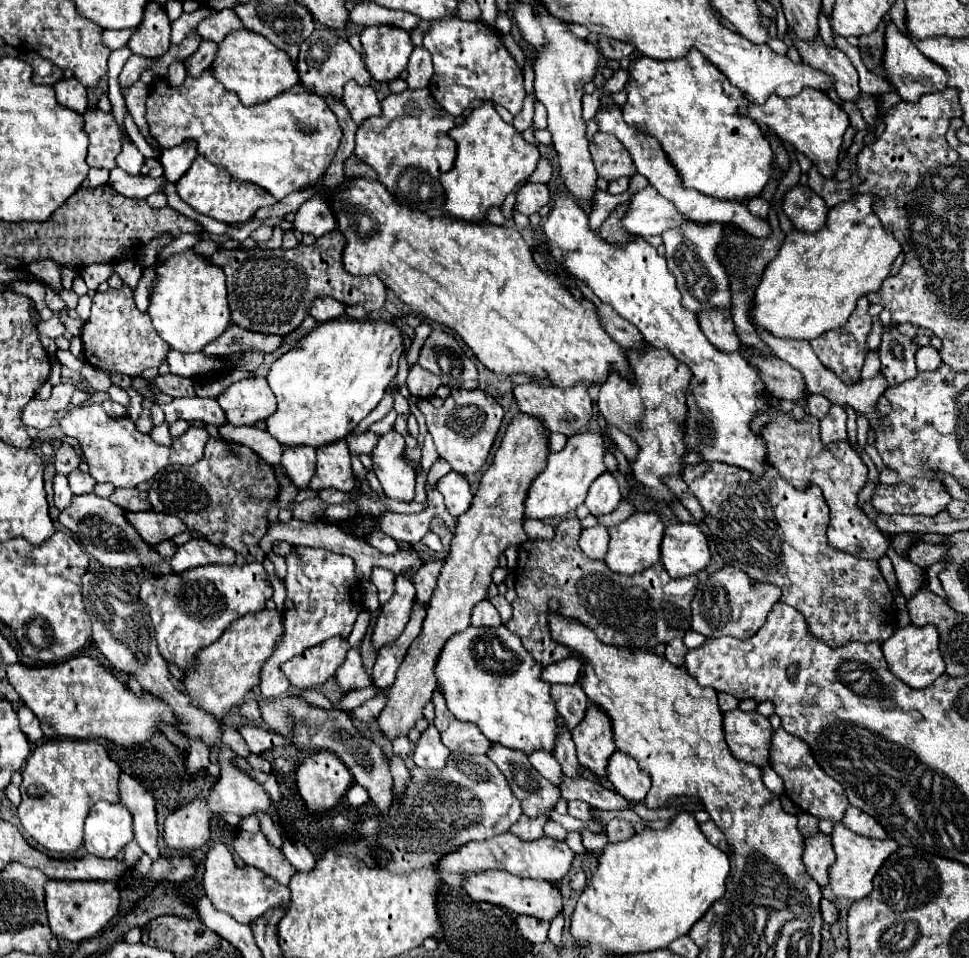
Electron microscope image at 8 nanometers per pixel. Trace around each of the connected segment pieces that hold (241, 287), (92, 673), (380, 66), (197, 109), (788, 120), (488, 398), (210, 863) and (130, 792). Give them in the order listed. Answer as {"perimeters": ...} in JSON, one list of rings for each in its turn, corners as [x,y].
{"perimeters":[[[[330,231],[316,239],[314,245],[294,249],[232,249],[216,251],[208,261],[220,267],[226,275],[228,303],[232,313],[232,323],[258,333],[288,335],[300,327],[308,315],[312,301],[316,297],[334,297],[344,305],[362,305],[368,313],[384,307],[386,287],[384,283],[372,277],[354,277],[344,271],[342,265],[344,235]]],[[[86,655],[72,657],[64,663],[50,667],[24,667],[20,663],[8,665],[8,683],[20,695],[22,703],[40,719],[42,731],[48,739],[96,739],[104,737],[118,745],[130,747],[146,743],[164,723],[176,723],[168,705],[160,705],[150,693],[138,699],[126,685],[122,685],[112,670],[104,669],[96,659]]],[[[388,25],[368,27],[360,35],[362,59],[376,83],[388,83],[398,79],[406,69],[412,53],[410,33],[400,29],[388,29]]],[[[206,69],[200,77],[186,75],[178,87],[172,87],[166,77],[158,77],[152,83],[150,95],[146,99],[146,121],[150,135],[156,139],[162,151],[192,139],[196,141],[198,155],[204,155],[222,169],[226,167],[228,175],[234,179],[252,181],[268,189],[278,201],[324,175],[342,139],[342,129],[336,121],[336,115],[322,101],[322,97],[316,97],[316,93],[282,93],[266,103],[246,107],[234,93],[224,89],[224,85],[212,75],[212,69]]],[[[802,89],[796,97],[790,99],[772,95],[764,105],[750,105],[748,109],[742,109],[742,115],[768,125],[782,141],[788,141],[796,151],[804,153],[818,167],[822,177],[830,179],[836,175],[838,155],[850,119],[826,93],[820,93],[818,89]]],[[[456,389],[448,395],[448,399],[444,401],[444,405],[440,409],[436,409],[428,399],[420,399],[418,409],[426,417],[428,433],[432,435],[432,439],[436,443],[438,455],[442,459],[446,459],[456,473],[462,473],[462,475],[476,473],[486,463],[490,447],[496,439],[496,433],[498,433],[502,417],[504,417],[502,407],[496,403],[496,399],[492,395],[488,395],[486,391],[480,391],[480,389],[476,389],[476,391]]],[[[216,843],[206,855],[204,887],[206,887],[206,895],[210,897],[216,909],[226,911],[238,923],[244,923],[244,925],[252,925],[268,909],[290,907],[290,889],[286,885],[280,885],[278,881],[274,881],[272,877],[268,877],[264,871],[256,867],[238,867],[232,859],[230,849],[224,843]]],[[[122,773],[120,803],[132,813],[134,839],[152,861],[158,861],[160,849],[158,849],[158,823],[154,811],[154,797],[134,777]]]]}

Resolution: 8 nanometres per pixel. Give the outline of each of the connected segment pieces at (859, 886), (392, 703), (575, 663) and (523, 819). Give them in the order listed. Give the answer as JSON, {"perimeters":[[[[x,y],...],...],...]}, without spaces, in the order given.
{"perimeters":[[[[836,823],[832,833],[832,847],[836,853],[836,863],[830,867],[830,885],[822,889],[822,895],[826,899],[846,897],[850,901],[856,901],[872,891],[872,879],[876,871],[898,849],[898,843],[892,839],[866,839],[852,833],[850,829],[844,829],[842,823]]],[[[518,413],[508,425],[492,465],[488,467],[488,471],[480,481],[472,507],[458,517],[458,527],[452,537],[452,547],[442,565],[438,587],[426,609],[422,631],[412,641],[396,673],[396,681],[386,693],[388,705],[382,709],[378,717],[378,725],[388,735],[390,741],[398,735],[406,735],[414,727],[416,719],[422,717],[422,709],[432,699],[432,693],[438,685],[434,675],[438,655],[452,635],[464,631],[470,625],[472,607],[478,601],[486,599],[488,585],[492,583],[492,571],[498,567],[498,555],[506,547],[520,545],[522,541],[528,539],[522,529],[524,501],[532,481],[546,467],[548,453],[550,453],[548,429],[534,415]]],[[[566,657],[542,669],[541,679],[548,683],[566,683],[572,685],[578,681],[582,661],[576,657]]],[[[520,815],[520,819],[510,827],[510,831],[520,837],[520,839],[538,839],[540,835],[544,835],[542,827],[546,823],[546,817],[528,817],[528,815]]]]}

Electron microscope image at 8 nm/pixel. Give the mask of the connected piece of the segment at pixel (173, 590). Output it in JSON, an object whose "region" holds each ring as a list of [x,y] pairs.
{"region":[[[246,563],[246,565],[200,565],[186,569],[184,573],[160,573],[154,575],[140,585],[140,599],[150,609],[150,619],[156,631],[156,643],[160,655],[166,659],[166,663],[176,665],[182,673],[192,669],[196,665],[196,653],[202,647],[208,647],[214,643],[232,621],[240,619],[246,613],[262,611],[266,607],[266,601],[272,597],[272,585],[268,581],[268,573],[264,571],[262,563]]]}

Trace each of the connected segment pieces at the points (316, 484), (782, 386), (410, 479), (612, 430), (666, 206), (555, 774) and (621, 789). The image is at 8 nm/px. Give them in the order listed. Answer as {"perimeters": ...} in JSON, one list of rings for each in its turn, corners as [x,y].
{"perimeters":[[[[334,441],[332,445],[316,449],[316,473],[306,489],[318,491],[322,487],[334,487],[340,491],[350,491],[354,483],[356,481],[346,441]]],[[[742,353],[756,369],[760,369],[760,377],[768,381],[768,391],[778,401],[794,401],[802,403],[806,397],[806,383],[804,375],[788,365],[786,361],[780,361],[776,357],[748,357],[748,353]]],[[[390,429],[380,437],[372,451],[372,469],[386,495],[396,501],[414,499],[416,471],[402,459],[404,449],[404,435],[400,435],[396,429]]],[[[606,425],[606,433],[610,435],[610,439],[618,445],[618,449],[624,453],[626,461],[632,461],[638,455],[638,447],[632,441],[632,437],[628,437],[626,433],[622,433],[620,429],[616,429],[614,425]]],[[[648,185],[646,189],[632,195],[632,203],[622,219],[622,225],[630,233],[650,237],[662,235],[666,229],[674,229],[684,221],[688,221],[688,217]]],[[[530,753],[530,763],[538,769],[538,773],[544,779],[550,779],[550,783],[554,783],[556,787],[560,787],[560,763],[554,759],[554,755],[550,753]]],[[[620,751],[608,761],[608,777],[614,789],[626,799],[644,799],[650,789],[650,775],[638,767],[634,757]]]]}

